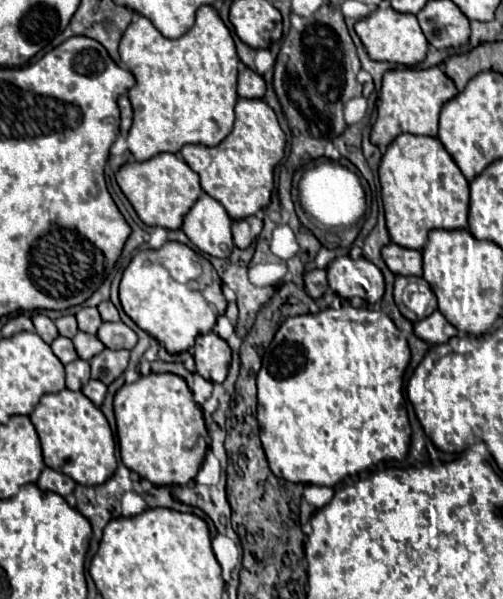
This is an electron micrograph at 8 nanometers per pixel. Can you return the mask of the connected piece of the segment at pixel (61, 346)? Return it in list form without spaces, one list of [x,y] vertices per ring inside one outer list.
[[[57,337],[57,339],[51,343],[51,349],[53,349],[53,353],[57,355],[57,359],[59,359],[63,365],[67,365],[67,363],[71,363],[71,361],[77,359],[75,347],[73,347],[71,339],[67,339],[67,337]]]

